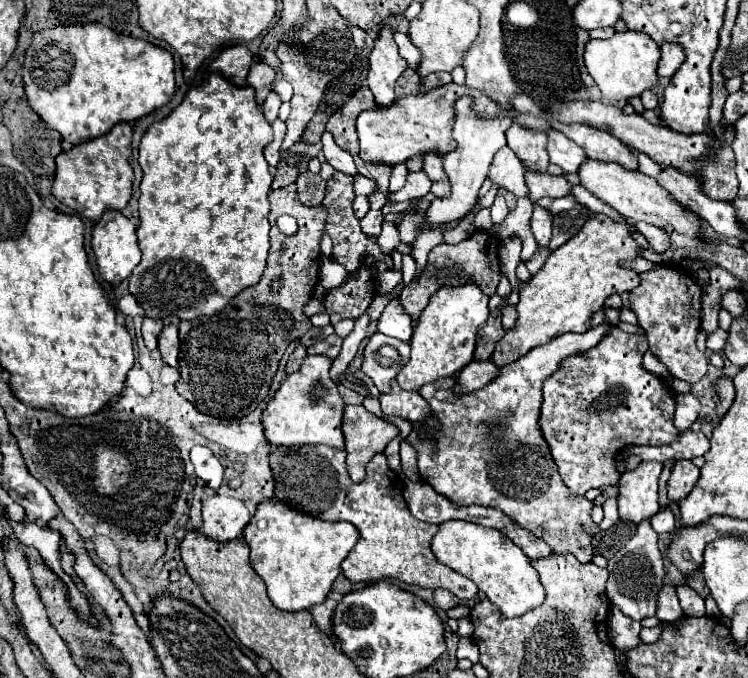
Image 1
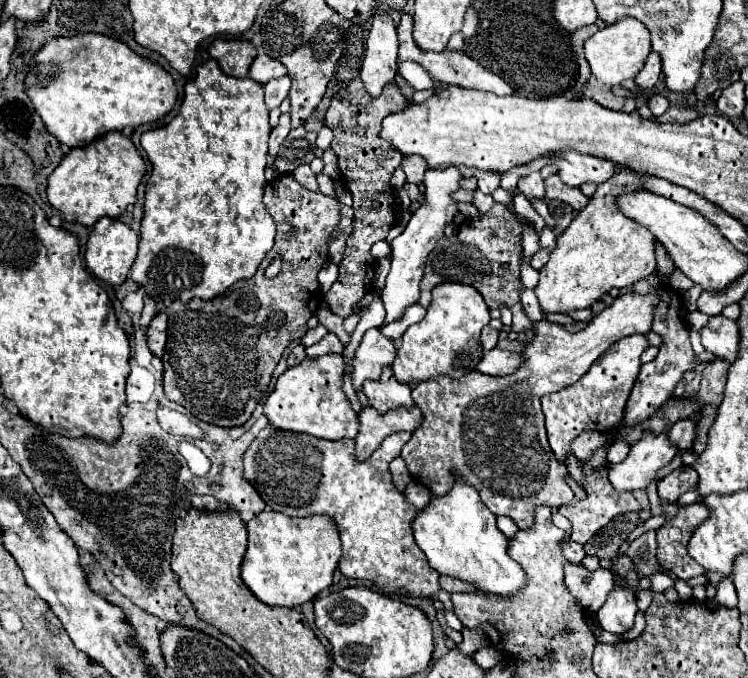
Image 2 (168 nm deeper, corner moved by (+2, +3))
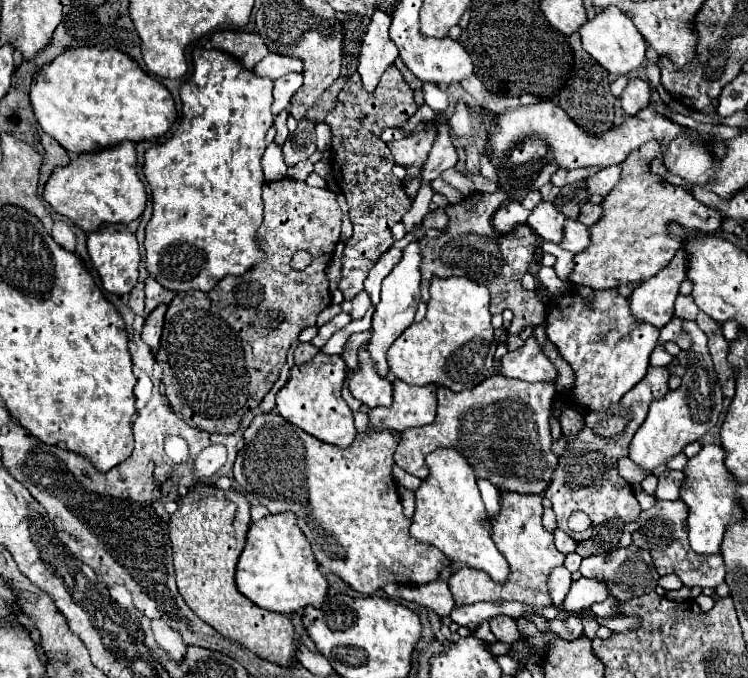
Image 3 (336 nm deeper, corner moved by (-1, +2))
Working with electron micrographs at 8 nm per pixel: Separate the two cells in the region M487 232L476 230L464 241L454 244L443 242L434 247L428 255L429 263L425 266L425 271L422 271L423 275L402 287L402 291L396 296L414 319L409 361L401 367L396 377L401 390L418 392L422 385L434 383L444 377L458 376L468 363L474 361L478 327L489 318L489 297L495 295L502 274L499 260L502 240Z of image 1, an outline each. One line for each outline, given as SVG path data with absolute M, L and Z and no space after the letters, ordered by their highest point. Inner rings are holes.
M476 230L471 237L467 237L464 241L454 244L443 242L430 251L429 263L425 266L425 271L422 271L423 275L402 287L402 291L396 296L411 318L418 319L426 309L431 296L442 286L456 287L475 283L487 296L495 295L502 274L499 260L499 248L502 240L499 239L499 236L490 235L487 232Z
M475 283L456 287L442 286L429 300L426 309L414 320L410 340L410 357L396 377L401 390L418 392L422 385L444 377L458 376L468 363L474 361L478 327L490 315L489 296Z

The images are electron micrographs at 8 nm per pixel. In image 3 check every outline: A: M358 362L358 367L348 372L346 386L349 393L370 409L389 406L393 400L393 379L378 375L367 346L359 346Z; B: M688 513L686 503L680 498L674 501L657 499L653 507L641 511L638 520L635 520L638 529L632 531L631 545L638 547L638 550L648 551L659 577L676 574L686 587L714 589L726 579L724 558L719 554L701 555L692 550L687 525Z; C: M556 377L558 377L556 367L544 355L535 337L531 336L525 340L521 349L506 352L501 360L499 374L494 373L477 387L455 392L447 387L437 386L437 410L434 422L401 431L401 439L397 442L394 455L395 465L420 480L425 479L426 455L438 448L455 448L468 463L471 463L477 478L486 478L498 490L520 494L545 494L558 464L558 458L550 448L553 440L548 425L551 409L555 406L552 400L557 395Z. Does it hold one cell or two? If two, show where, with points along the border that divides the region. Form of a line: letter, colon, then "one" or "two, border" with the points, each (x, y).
A: one
B: one
C: two, border (499, 374), (520, 378), (528, 382), (554, 382)

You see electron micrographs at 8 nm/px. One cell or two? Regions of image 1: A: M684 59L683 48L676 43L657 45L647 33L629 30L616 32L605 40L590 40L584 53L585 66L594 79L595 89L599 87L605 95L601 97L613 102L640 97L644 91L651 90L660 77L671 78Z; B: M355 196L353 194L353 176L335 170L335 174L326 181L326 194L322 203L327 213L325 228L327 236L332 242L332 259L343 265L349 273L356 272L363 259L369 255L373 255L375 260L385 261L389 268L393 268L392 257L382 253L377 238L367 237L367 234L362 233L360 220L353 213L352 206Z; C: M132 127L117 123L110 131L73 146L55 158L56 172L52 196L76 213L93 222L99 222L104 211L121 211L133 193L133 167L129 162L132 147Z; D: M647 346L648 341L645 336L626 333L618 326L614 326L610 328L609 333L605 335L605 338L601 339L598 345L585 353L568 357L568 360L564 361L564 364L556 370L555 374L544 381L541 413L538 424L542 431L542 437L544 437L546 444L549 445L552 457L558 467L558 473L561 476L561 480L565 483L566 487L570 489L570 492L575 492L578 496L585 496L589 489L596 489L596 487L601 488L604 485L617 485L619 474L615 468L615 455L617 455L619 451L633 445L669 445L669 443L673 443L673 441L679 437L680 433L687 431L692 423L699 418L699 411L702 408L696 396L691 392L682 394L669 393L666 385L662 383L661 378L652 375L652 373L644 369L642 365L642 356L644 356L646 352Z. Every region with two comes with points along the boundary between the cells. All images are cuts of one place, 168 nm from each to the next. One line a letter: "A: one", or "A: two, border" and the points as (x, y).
A: two, border (660, 45), (660, 56), (656, 64), (656, 74), (659, 77)
B: one
C: one
D: two, border (674, 394), (675, 408), (672, 424), (679, 433)

